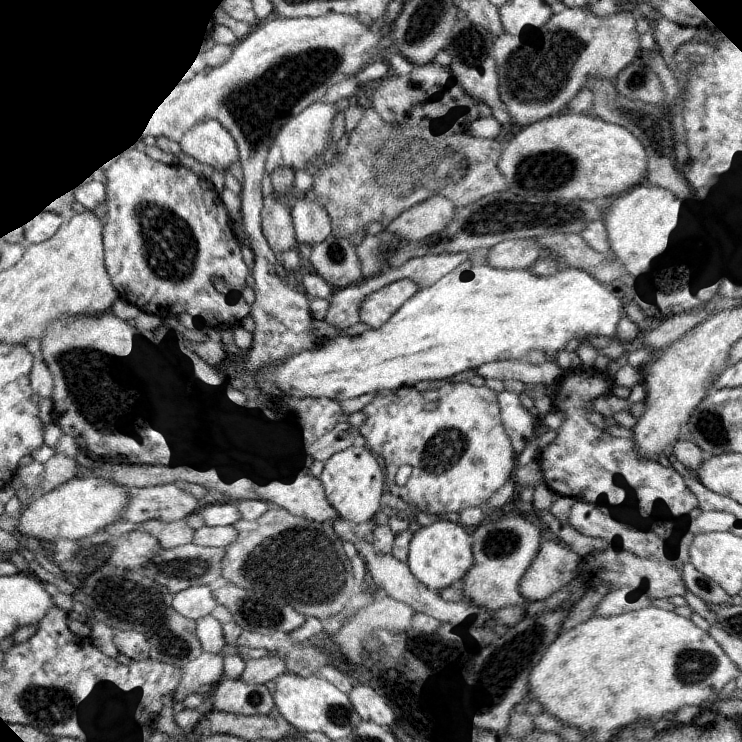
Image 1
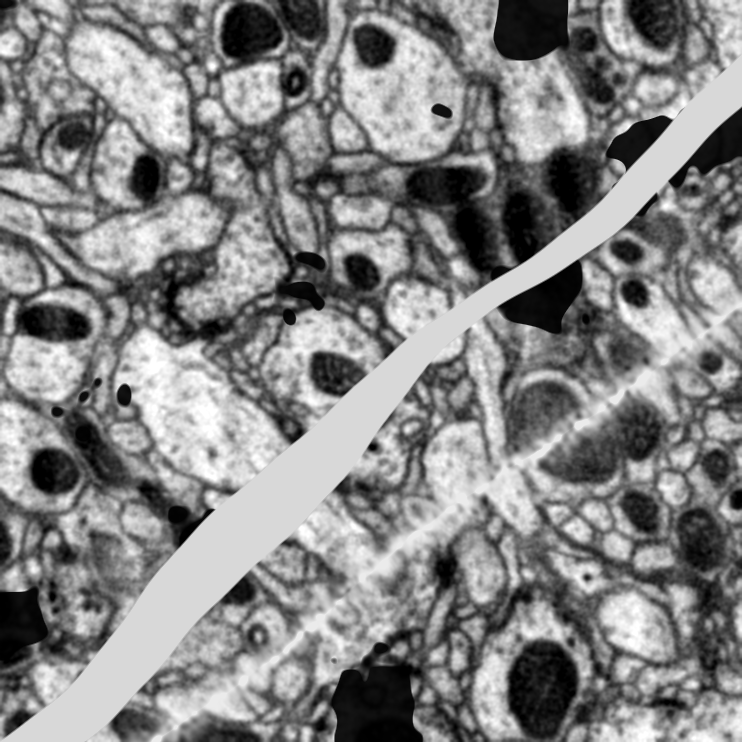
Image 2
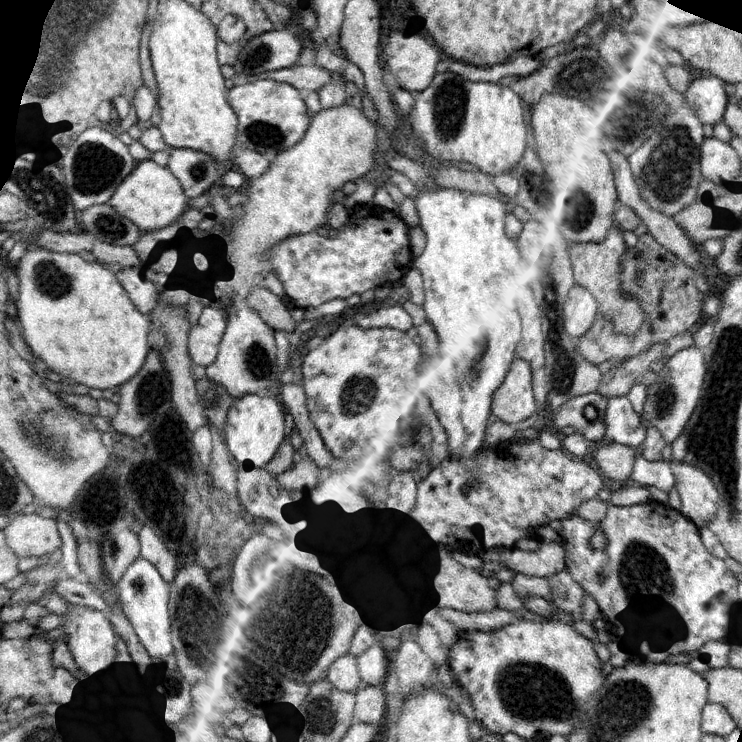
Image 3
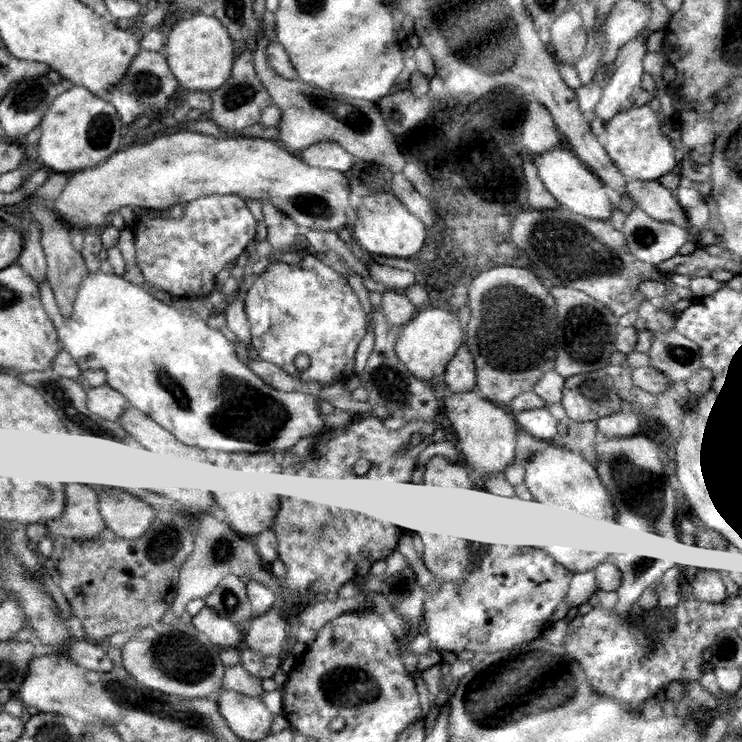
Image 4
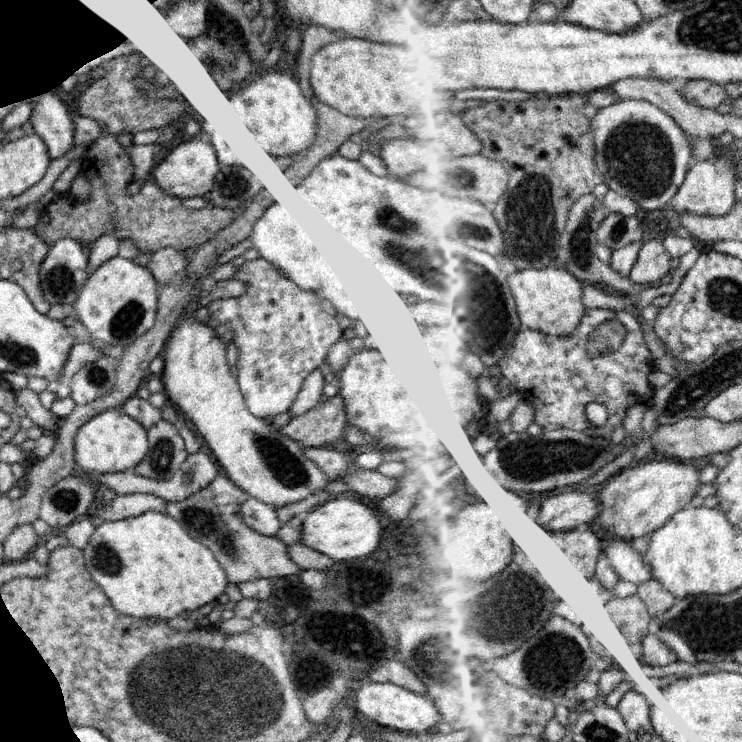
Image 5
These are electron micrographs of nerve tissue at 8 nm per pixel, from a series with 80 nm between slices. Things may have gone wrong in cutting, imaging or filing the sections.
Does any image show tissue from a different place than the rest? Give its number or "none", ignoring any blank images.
none

